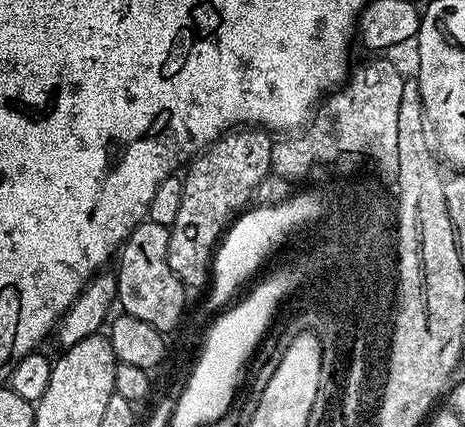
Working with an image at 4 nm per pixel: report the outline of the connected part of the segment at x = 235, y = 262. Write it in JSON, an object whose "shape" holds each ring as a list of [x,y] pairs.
{"shape":[[[314,190],[314,192],[300,194],[300,196],[292,196],[289,200],[278,200],[276,204],[251,207],[243,211],[238,219],[228,227],[215,249],[214,263],[211,267],[211,283],[208,290],[210,294],[206,300],[207,308],[216,310],[215,312],[225,309],[233,301],[232,296],[240,286],[269,255],[272,256],[276,252],[276,242],[282,236],[286,236],[286,232],[290,232],[294,226],[298,226],[306,220],[314,220],[324,214],[328,204],[322,202],[322,198],[324,198],[324,194]]]}

